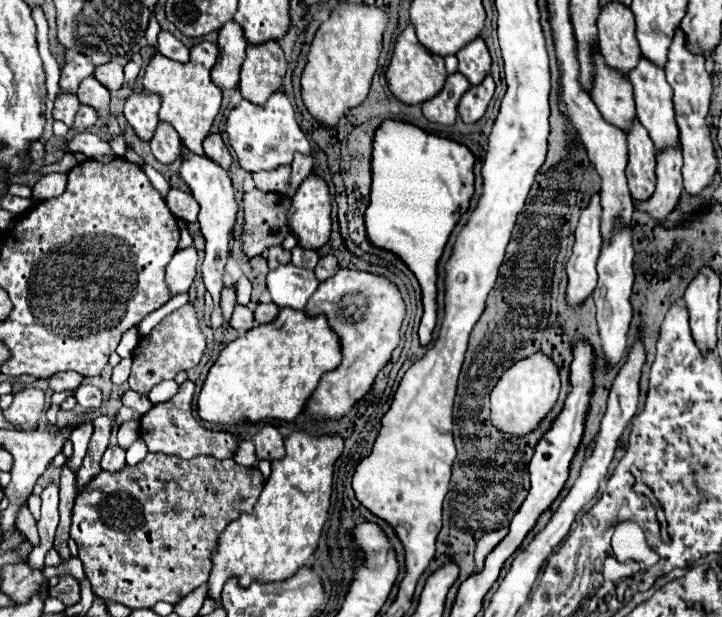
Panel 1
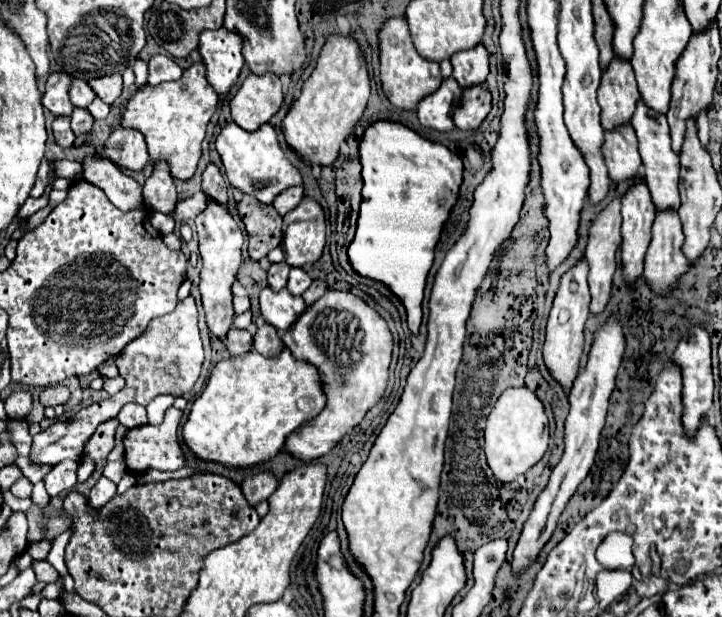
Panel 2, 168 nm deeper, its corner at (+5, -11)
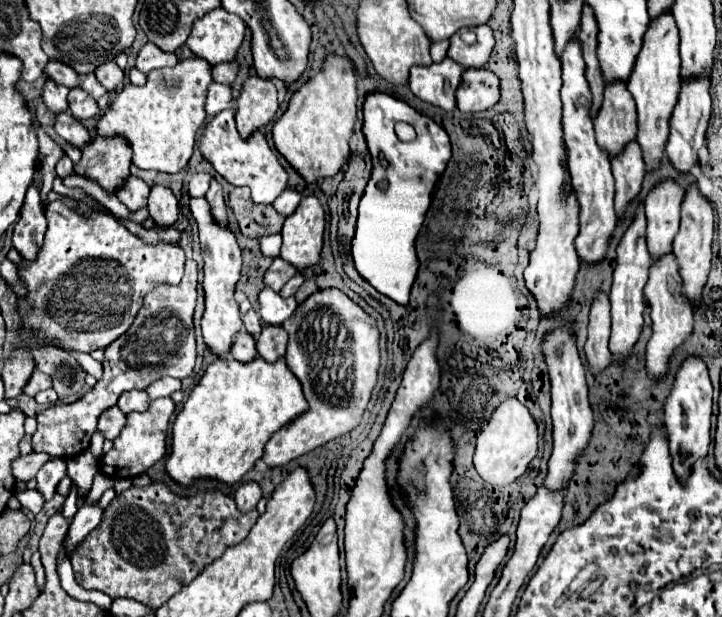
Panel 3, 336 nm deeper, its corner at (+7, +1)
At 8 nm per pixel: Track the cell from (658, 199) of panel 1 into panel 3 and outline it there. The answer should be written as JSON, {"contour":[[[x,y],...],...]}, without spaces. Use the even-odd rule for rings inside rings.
{"contour":[[[671,252],[657,258],[651,264],[643,296],[651,306],[651,320],[653,320],[653,336],[647,344],[647,370],[651,376],[661,378],[667,372],[669,356],[693,330],[693,306],[689,304],[689,300],[685,300],[685,296],[681,296],[681,274],[677,268],[677,260],[673,258]]]}

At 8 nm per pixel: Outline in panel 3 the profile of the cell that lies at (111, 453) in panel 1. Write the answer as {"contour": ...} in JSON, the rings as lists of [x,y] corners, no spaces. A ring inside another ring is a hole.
{"contour":[[[87,502],[77,510],[67,532],[67,552],[71,552],[101,522],[101,516],[103,516],[103,510],[99,502]]]}

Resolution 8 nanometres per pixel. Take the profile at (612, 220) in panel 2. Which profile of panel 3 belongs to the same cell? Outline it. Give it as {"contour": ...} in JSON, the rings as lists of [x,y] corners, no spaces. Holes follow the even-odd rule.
{"contour":[[[597,292],[597,296],[591,302],[589,328],[587,328],[589,338],[585,344],[585,354],[593,374],[603,370],[611,360],[609,328],[611,328],[611,302],[605,292]]]}

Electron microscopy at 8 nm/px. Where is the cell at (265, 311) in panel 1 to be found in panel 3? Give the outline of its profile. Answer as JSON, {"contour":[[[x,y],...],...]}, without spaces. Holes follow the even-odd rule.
{"contour":[[[263,324],[263,332],[257,338],[257,352],[267,362],[275,362],[277,358],[285,356],[287,348],[287,332],[281,326]]]}

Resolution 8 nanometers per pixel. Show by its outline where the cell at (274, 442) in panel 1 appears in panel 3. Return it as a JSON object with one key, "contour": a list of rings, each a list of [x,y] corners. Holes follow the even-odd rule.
{"contour":[[[245,482],[235,492],[235,502],[241,512],[249,512],[261,500],[261,486],[257,482]]]}

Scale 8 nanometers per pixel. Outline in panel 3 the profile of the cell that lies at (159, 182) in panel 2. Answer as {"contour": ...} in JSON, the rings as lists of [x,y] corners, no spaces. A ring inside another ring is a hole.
{"contour":[[[159,184],[151,186],[147,208],[155,224],[161,224],[161,226],[173,226],[173,222],[179,218],[177,198],[167,186],[159,186]]]}

